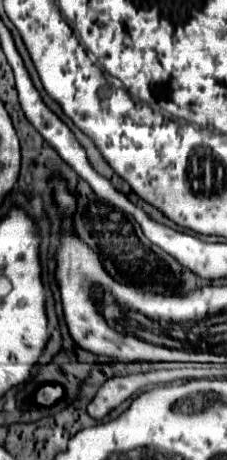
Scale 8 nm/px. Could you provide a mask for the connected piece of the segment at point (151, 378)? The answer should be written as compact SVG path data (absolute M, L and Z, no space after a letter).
M164 369L164 371L148 371L126 377L112 377L100 387L98 395L90 401L88 413L90 417L102 421L120 403L124 403L136 391L148 387L150 383L172 383L176 379L192 379L192 377L194 377L192 369Z

